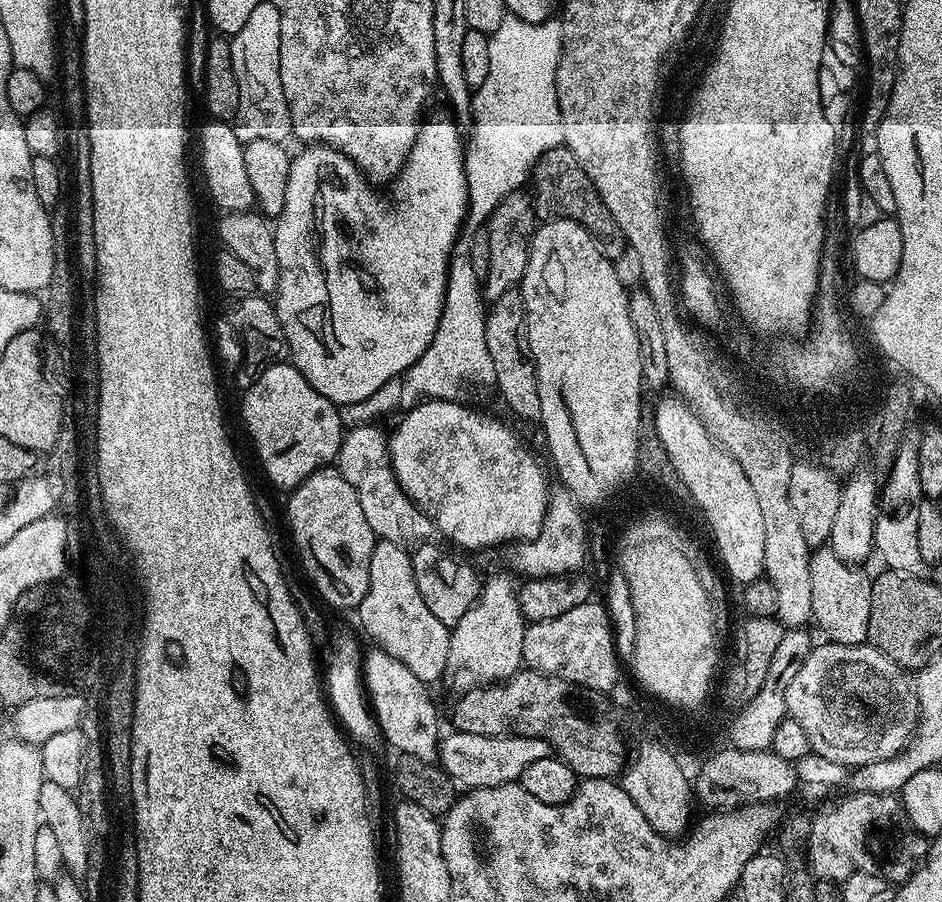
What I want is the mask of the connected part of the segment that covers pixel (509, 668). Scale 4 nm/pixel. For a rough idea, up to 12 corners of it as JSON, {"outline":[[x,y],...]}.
{"outline":[[487,581],[451,625],[448,662],[466,685],[515,672],[526,621],[513,585]]}

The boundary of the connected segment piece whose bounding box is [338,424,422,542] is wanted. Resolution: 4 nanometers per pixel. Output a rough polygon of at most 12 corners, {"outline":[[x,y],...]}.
{"outline":[[349,427],[338,467],[377,537],[405,542],[422,513],[400,489],[386,432]]}

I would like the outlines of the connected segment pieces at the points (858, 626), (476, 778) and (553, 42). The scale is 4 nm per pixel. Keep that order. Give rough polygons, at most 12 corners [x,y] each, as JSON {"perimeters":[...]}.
{"perimeters":[[[831,547],[809,555],[812,620],[833,644],[868,637],[871,579]],[[454,730],[438,760],[465,792],[515,783],[549,759],[522,736],[471,738]],[[506,18],[472,100],[475,156],[563,145],[564,26]]]}

